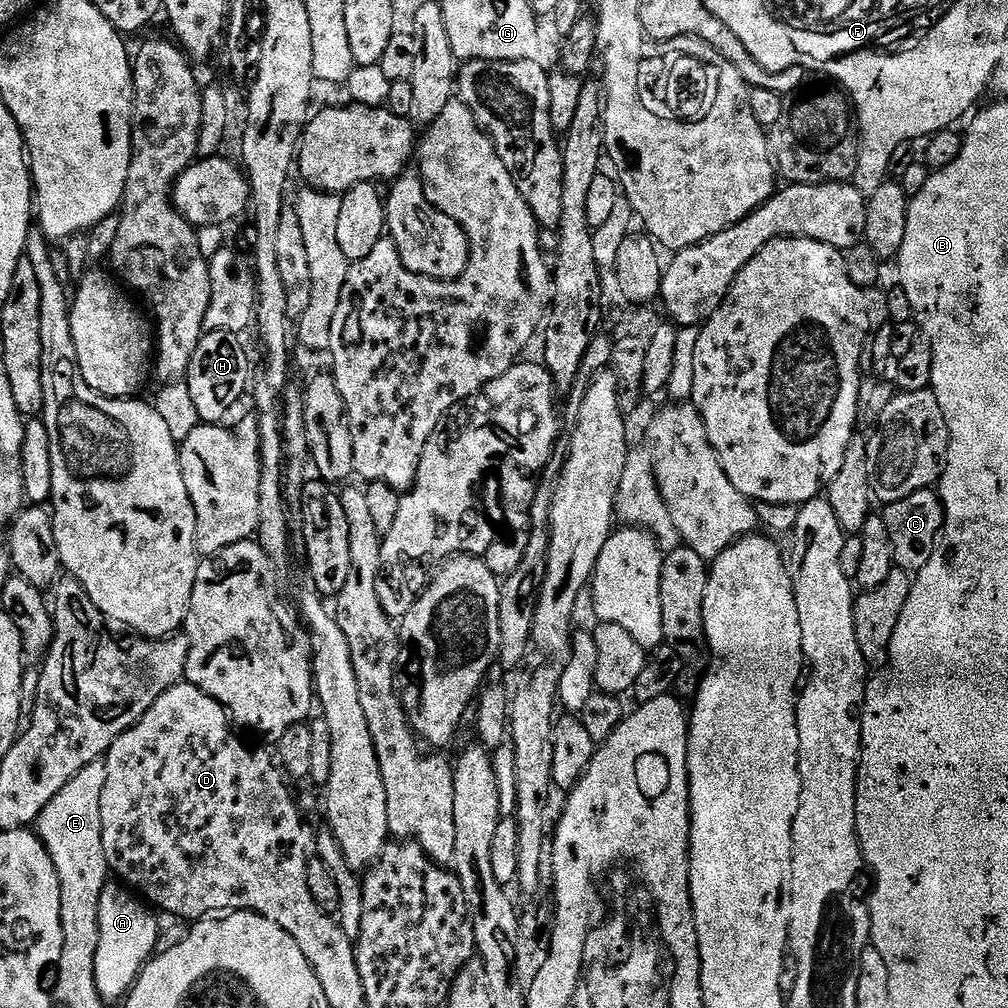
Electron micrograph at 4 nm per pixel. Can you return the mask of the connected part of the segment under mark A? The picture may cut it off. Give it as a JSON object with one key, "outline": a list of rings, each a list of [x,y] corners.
{"outline":[[[109,883],[99,900],[99,944],[95,954],[95,982],[110,1004],[127,997],[162,936],[157,915],[133,891],[115,884]]]}

